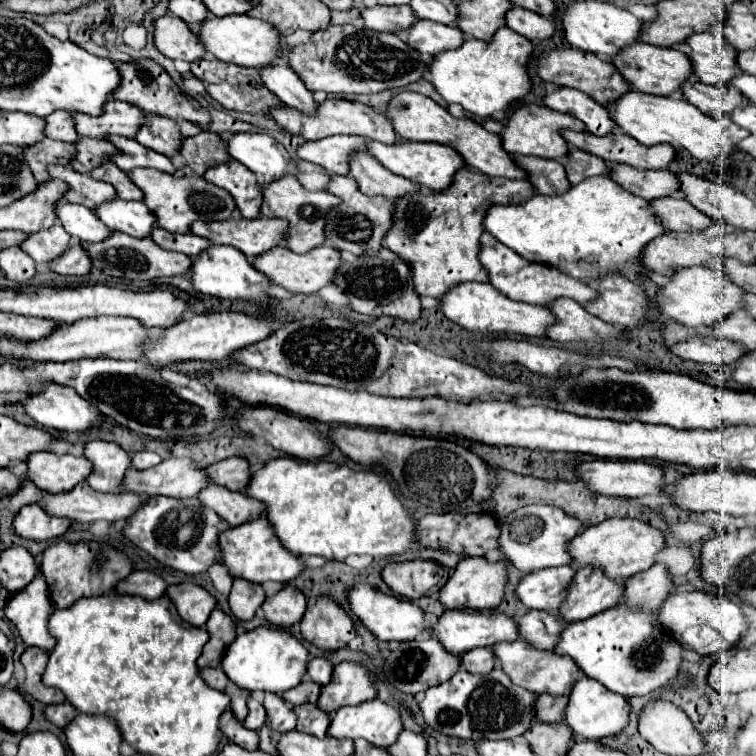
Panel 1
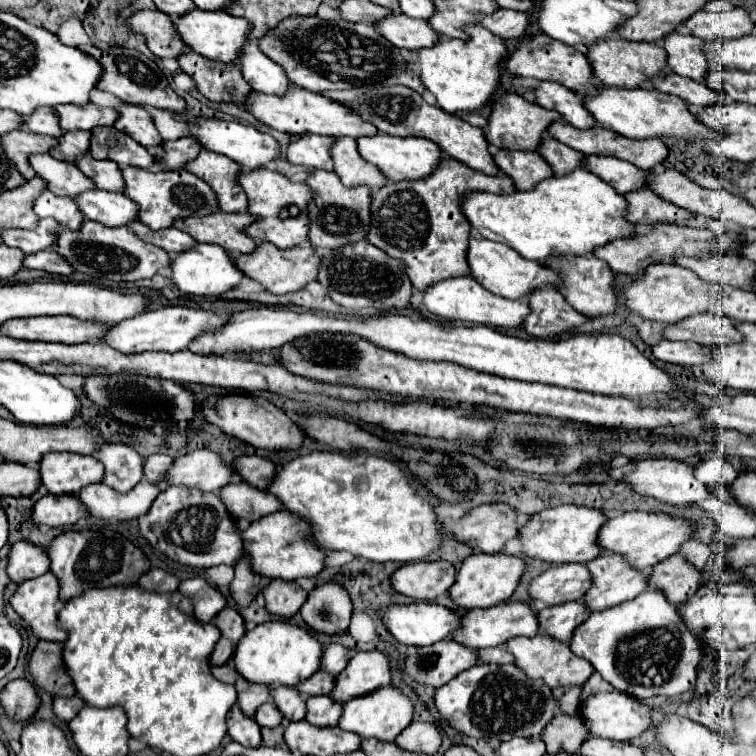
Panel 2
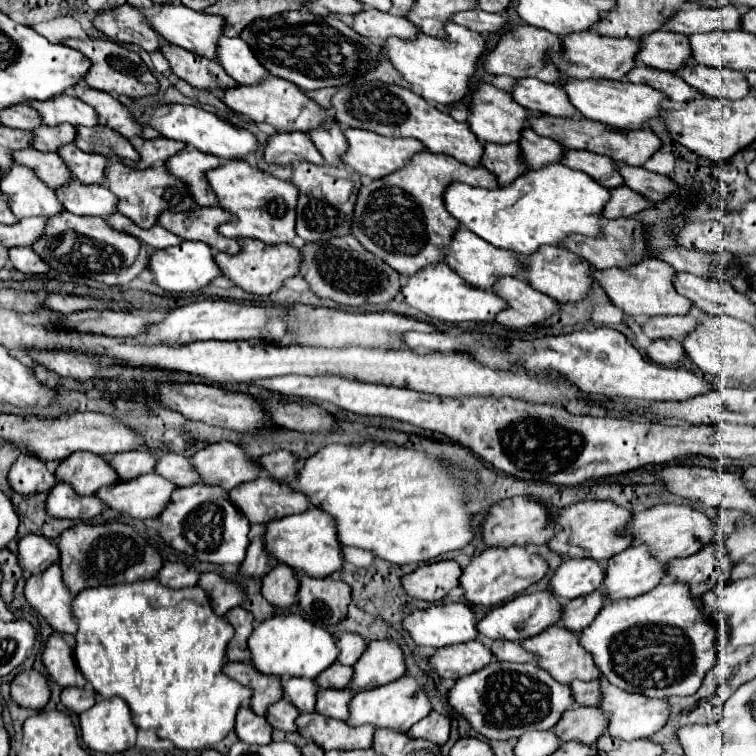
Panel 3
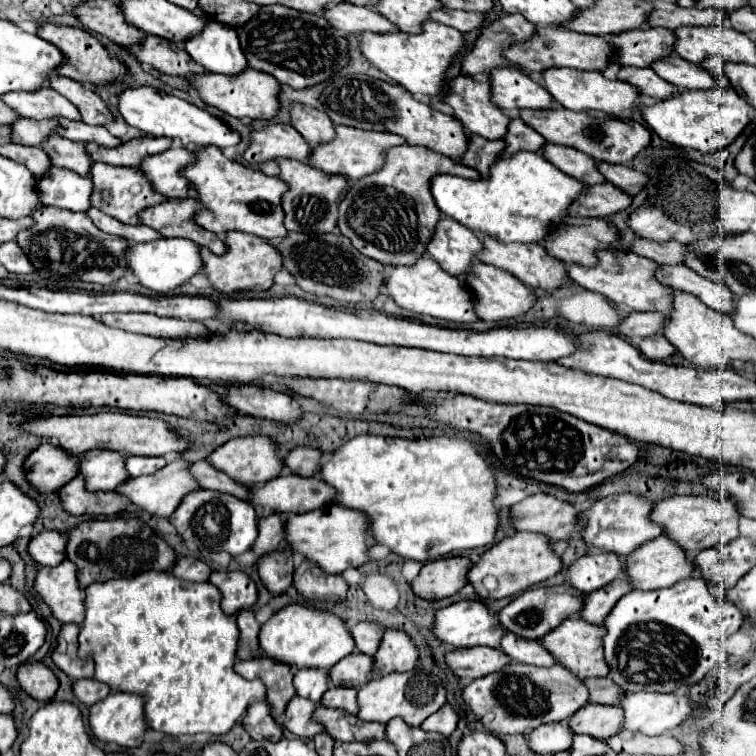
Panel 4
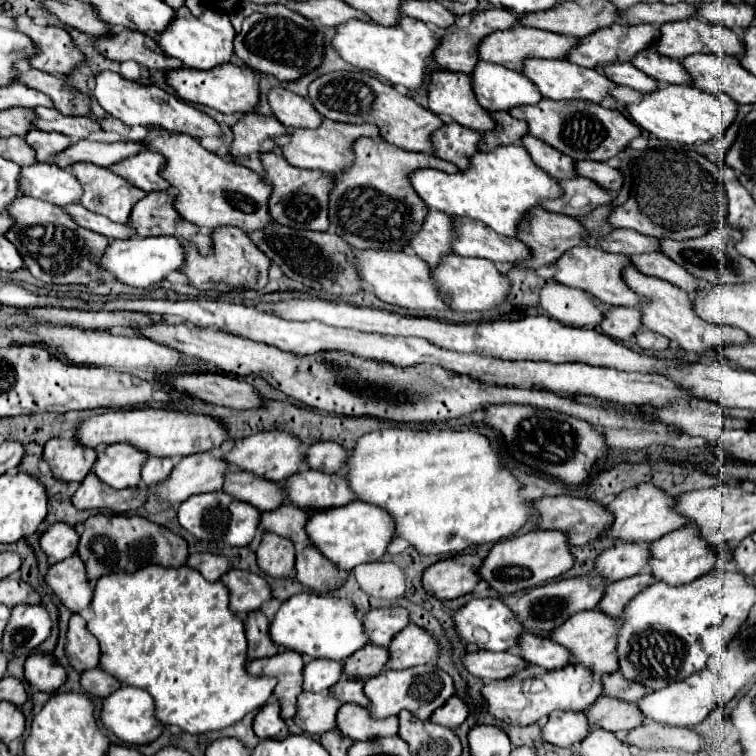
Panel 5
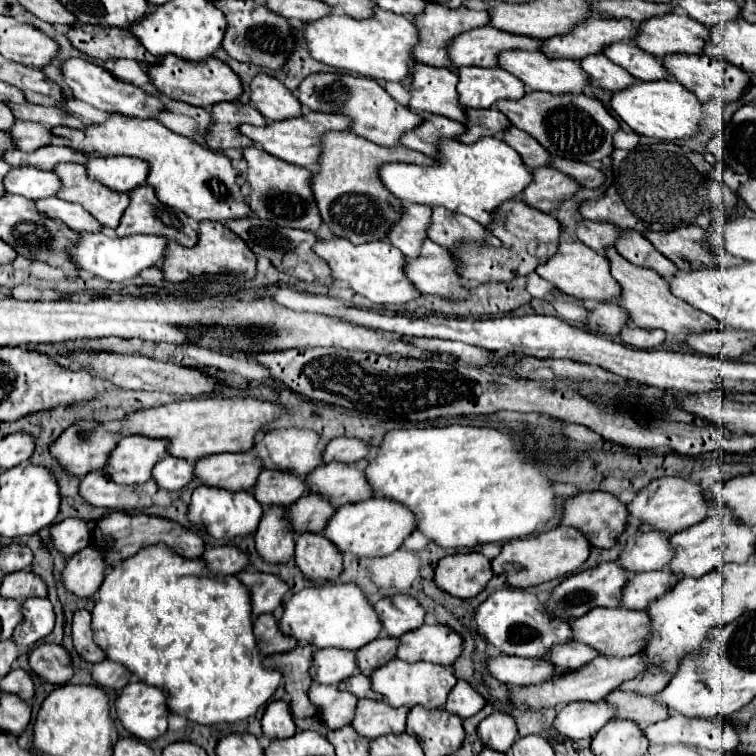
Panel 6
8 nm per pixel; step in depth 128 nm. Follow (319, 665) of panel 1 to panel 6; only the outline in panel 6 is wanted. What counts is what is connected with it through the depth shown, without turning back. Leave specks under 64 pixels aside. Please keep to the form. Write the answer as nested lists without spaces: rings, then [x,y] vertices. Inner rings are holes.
[[[394,594],[382,598],[380,602],[376,602],[374,608],[382,620],[384,634],[396,638],[420,628],[426,620],[426,610],[422,608],[422,604],[408,594]]]

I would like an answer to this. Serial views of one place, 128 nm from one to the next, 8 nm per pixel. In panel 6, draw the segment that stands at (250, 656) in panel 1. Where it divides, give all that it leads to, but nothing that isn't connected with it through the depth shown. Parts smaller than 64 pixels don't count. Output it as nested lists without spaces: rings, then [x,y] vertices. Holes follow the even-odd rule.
[[[324,582],[320,586],[308,586],[296,592],[284,604],[284,616],[280,618],[280,630],[294,636],[300,642],[310,642],[316,648],[346,648],[360,650],[368,642],[376,640],[382,632],[380,616],[364,596],[362,588],[354,582]]]

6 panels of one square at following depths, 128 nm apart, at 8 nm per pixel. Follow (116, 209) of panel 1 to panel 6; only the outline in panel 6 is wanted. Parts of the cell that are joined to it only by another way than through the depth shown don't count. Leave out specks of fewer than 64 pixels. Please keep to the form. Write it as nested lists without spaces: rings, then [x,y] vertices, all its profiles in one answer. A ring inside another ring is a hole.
[[[32,166],[12,168],[4,176],[4,190],[8,194],[26,196],[28,200],[40,200],[54,196],[60,190],[60,180],[56,180],[56,174]]]

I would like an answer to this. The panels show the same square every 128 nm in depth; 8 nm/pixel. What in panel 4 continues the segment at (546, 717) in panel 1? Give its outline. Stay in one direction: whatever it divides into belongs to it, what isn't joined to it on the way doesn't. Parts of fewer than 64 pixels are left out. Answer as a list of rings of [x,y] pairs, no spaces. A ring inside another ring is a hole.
[[[606,676],[606,678],[588,678],[584,682],[588,684],[592,702],[620,704],[620,696],[624,694],[624,690],[614,680],[610,680],[610,676]]]

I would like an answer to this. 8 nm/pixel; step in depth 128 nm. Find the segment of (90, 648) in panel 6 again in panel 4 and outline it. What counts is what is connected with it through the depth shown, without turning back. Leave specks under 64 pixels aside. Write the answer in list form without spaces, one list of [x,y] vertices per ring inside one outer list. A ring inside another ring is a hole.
[[[64,624],[58,634],[58,646],[52,652],[54,664],[62,668],[72,680],[94,676],[92,660],[78,656],[78,632],[78,624]]]

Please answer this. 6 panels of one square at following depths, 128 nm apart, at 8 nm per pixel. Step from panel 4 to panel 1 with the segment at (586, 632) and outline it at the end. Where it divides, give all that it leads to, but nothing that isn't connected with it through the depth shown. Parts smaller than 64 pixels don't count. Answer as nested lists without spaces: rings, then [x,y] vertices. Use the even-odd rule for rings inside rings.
[[[518,638],[516,642],[500,642],[492,650],[496,652],[496,658],[500,660],[500,666],[510,676],[510,680],[536,694],[542,694],[542,692],[548,692],[554,696],[568,694],[572,690],[572,684],[578,680],[578,674],[582,674],[582,670],[570,656],[560,656],[552,650],[532,648],[522,638]]]

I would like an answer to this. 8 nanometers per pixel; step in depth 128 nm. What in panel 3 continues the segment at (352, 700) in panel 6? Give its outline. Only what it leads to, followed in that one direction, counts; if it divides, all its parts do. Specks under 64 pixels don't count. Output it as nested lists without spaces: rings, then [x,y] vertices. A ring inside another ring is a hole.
[[[282,698],[280,702],[272,704],[272,708],[268,708],[266,720],[272,724],[272,728],[284,730],[284,732],[298,732],[298,724],[296,724],[298,716],[300,716],[300,710],[288,698]]]

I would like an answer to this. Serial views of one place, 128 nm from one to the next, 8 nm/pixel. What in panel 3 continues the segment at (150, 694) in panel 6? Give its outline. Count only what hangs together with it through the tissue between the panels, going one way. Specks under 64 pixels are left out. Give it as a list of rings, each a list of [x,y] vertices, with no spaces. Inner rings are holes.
[[[106,698],[106,700],[98,700],[90,710],[80,714],[80,730],[82,730],[82,740],[90,750],[116,754],[116,752],[128,750],[136,744],[136,730],[138,728],[134,726],[130,708],[124,700]]]

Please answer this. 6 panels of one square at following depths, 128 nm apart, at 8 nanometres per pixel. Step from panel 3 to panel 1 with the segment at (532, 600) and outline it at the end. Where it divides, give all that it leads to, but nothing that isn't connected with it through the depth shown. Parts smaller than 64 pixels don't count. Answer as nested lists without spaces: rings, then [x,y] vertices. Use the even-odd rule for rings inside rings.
[[[446,610],[434,626],[434,636],[440,640],[440,644],[444,644],[444,648],[448,648],[448,652],[464,654],[478,646],[492,648],[504,640],[518,640],[518,624],[512,616],[506,616],[498,610]]]

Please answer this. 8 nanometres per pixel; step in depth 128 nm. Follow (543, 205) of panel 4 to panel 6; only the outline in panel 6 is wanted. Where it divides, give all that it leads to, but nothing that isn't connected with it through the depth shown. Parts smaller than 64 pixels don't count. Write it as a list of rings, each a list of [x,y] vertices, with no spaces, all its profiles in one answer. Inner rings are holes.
[[[484,136],[474,144],[462,144],[458,140],[442,138],[438,142],[438,164],[418,166],[392,162],[378,168],[378,176],[386,190],[396,198],[418,202],[418,204],[436,204],[444,206],[456,214],[464,214],[482,226],[492,222],[492,210],[510,198],[516,198],[530,182],[530,170],[522,164],[522,158],[502,140],[494,136]]]

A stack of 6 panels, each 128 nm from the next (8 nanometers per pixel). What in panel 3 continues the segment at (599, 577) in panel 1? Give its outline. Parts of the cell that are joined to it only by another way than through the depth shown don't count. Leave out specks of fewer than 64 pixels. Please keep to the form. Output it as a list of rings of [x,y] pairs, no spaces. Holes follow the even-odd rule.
[[[636,544],[626,548],[624,552],[612,556],[606,562],[606,578],[604,578],[604,592],[608,592],[608,600],[622,600],[622,598],[634,598],[640,594],[650,592],[656,588],[662,578],[666,576],[666,564],[656,560],[646,544]]]

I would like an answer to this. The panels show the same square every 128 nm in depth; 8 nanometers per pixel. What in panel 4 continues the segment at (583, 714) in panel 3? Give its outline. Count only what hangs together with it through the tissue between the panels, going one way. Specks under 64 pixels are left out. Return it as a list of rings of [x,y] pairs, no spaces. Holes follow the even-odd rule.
[[[588,702],[570,718],[570,728],[576,734],[588,734],[594,738],[608,740],[616,736],[624,726],[624,710],[620,706],[606,706]]]

